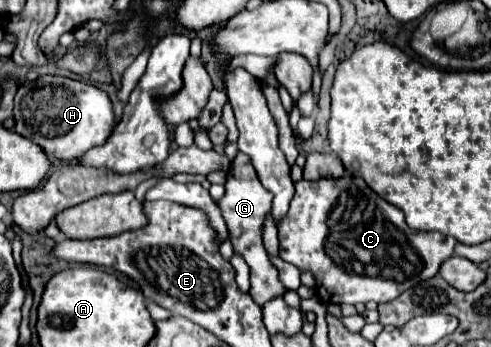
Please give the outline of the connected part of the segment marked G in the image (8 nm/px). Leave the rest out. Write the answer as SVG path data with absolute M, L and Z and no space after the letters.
M237 153L237 157L233 159L233 165L231 165L231 171L227 175L224 187L225 194L217 201L217 205L225 223L227 223L233 249L243 255L243 259L247 261L247 265L251 269L249 295L253 297L253 301L257 305L263 305L265 301L285 293L285 287L277 277L277 269L271 265L271 261L267 257L267 251L263 247L263 241L261 241L261 227L263 227L263 221L265 221L265 213L271 211L273 195L261 185L261 181L257 179L257 173L255 173L255 169L249 163L249 157L245 153Z

